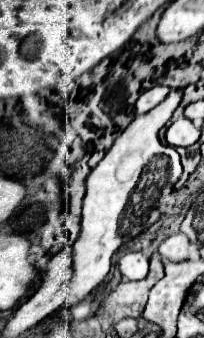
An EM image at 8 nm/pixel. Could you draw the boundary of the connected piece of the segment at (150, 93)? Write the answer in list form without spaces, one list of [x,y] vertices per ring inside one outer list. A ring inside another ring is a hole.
[[[156,85],[152,89],[148,89],[146,93],[140,95],[140,99],[136,101],[136,113],[138,115],[144,115],[148,113],[150,109],[154,109],[156,105],[160,105],[160,101],[164,101],[164,97],[168,97],[172,89],[170,87],[164,87],[164,85]]]

